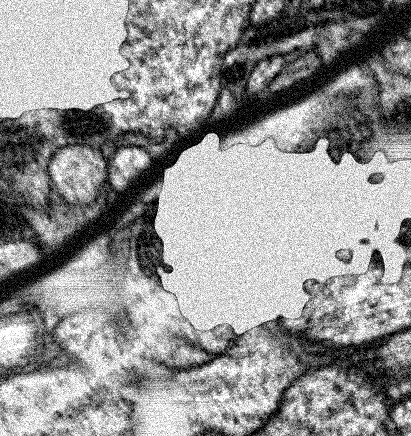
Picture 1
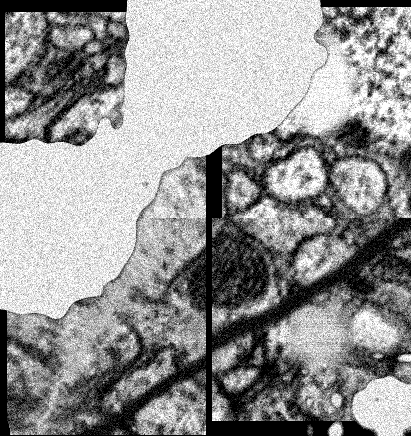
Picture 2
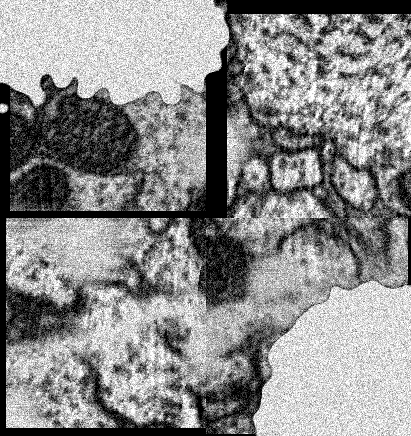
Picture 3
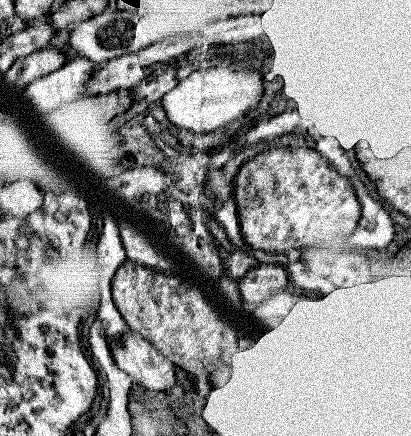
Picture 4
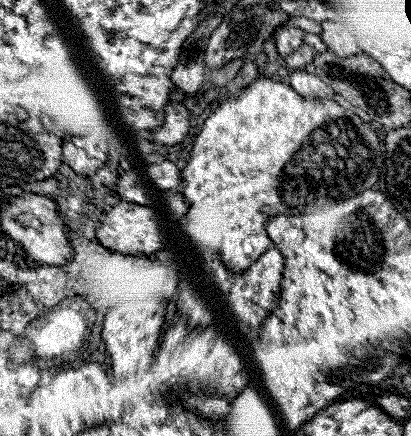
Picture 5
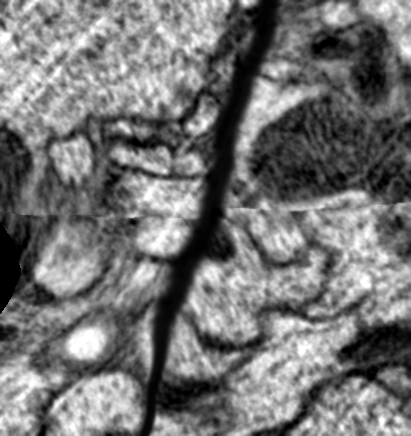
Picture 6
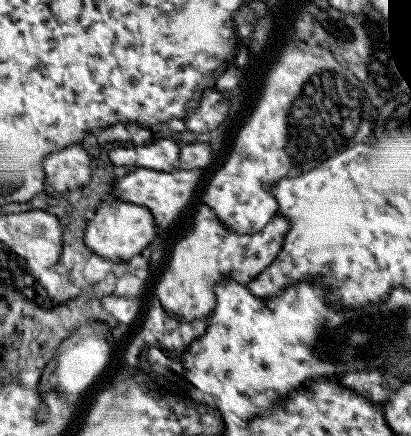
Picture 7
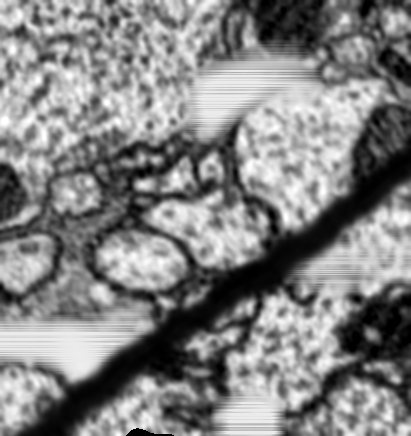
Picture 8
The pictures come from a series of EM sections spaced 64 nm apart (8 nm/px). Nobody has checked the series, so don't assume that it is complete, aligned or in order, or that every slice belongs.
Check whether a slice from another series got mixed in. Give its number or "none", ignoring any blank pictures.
4

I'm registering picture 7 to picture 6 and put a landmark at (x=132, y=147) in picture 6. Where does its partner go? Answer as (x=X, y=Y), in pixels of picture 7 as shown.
(x=130, y=146)

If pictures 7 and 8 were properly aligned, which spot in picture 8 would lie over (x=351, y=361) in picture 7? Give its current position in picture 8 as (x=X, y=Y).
(x=366, y=351)

